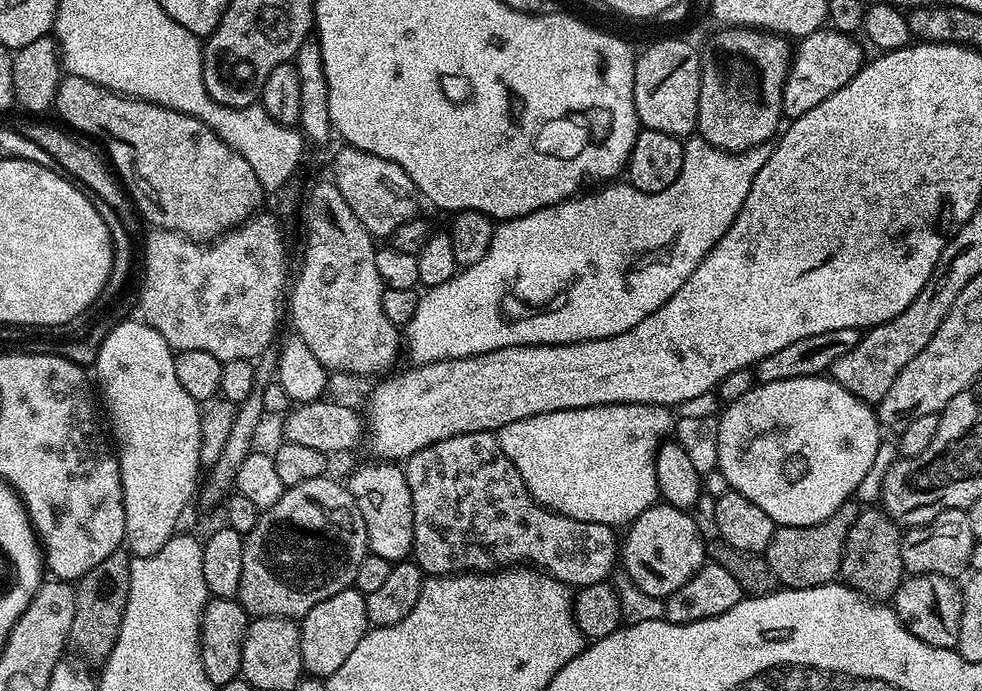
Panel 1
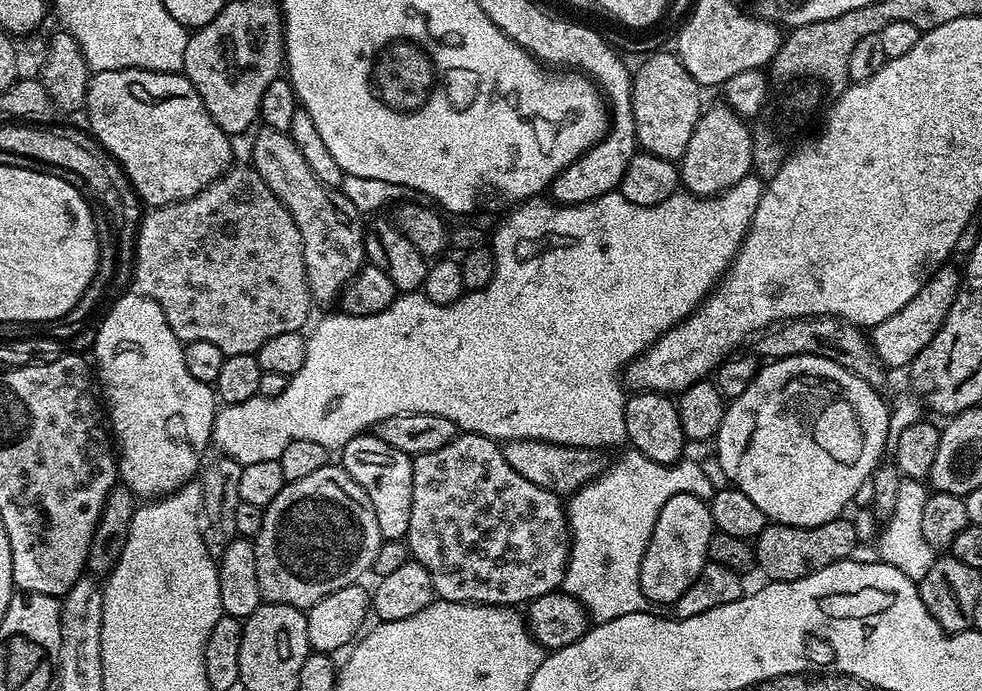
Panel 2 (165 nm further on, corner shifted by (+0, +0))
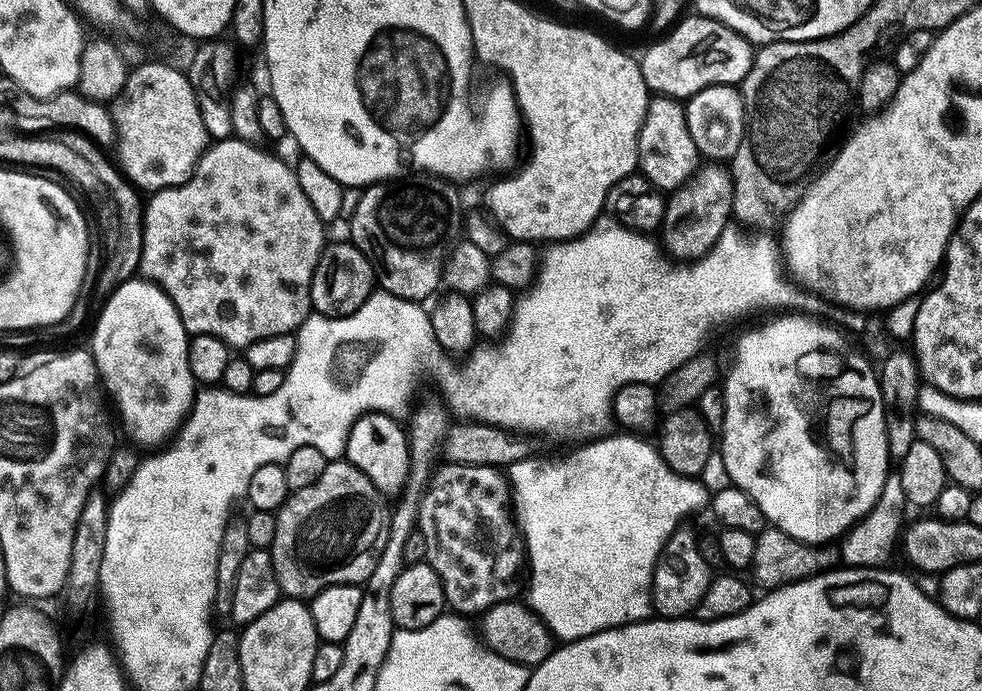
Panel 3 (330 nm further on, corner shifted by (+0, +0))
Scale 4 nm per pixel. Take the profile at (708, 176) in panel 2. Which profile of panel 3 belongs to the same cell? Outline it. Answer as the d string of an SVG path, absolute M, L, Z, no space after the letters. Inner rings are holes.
M708 162L687 184L667 197L658 240L673 261L693 262L711 250L732 219L732 173L719 163Z

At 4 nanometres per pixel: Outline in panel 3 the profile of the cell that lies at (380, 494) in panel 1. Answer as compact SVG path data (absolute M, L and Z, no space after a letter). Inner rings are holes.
M368 412L357 418L348 435L348 463L362 470L362 474L366 474L366 478L374 482L376 489L388 498L403 493L408 483L408 473L411 471L408 433L405 425L400 423L397 417L387 416L385 412Z

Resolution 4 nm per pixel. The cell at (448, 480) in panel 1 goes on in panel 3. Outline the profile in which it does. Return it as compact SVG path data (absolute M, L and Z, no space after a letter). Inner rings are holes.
M441 463L420 499L418 528L426 538L425 561L438 574L444 591L444 603L453 613L483 614L503 600L513 599L516 575L522 572L522 542L510 517L510 486L499 468Z

